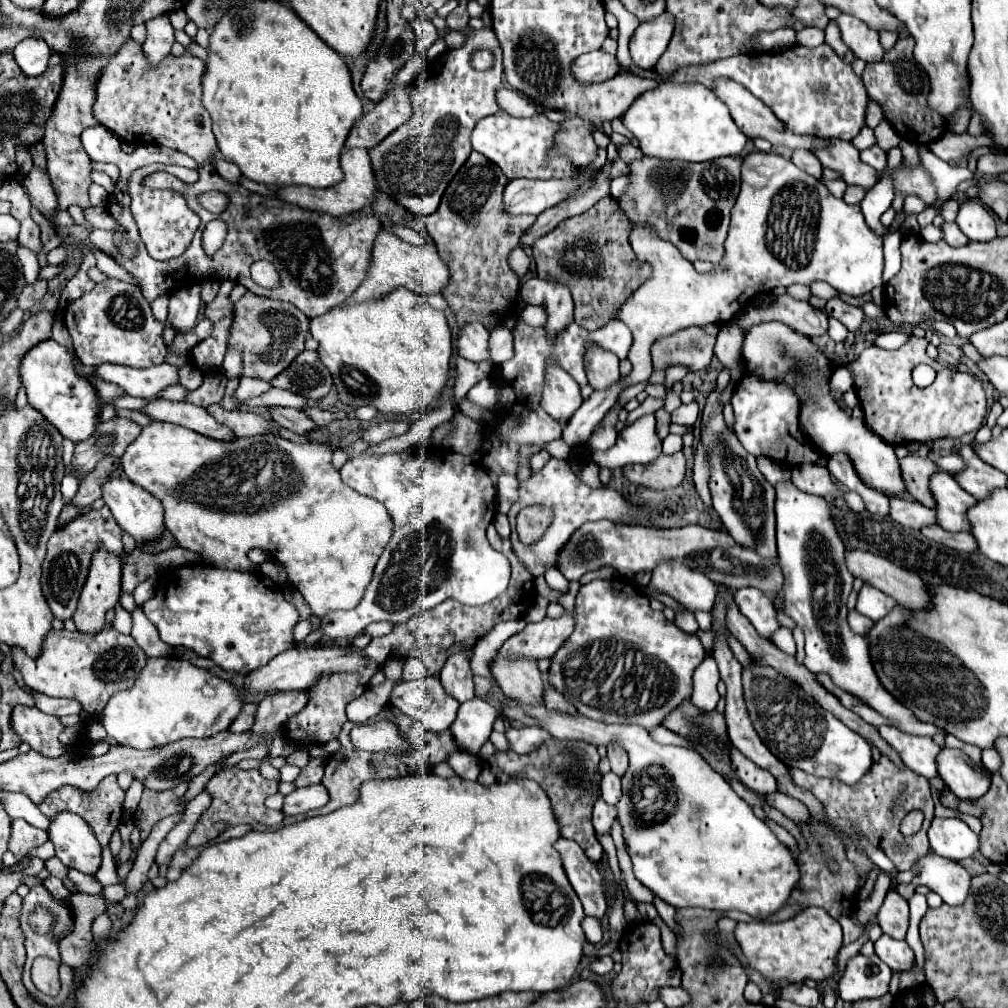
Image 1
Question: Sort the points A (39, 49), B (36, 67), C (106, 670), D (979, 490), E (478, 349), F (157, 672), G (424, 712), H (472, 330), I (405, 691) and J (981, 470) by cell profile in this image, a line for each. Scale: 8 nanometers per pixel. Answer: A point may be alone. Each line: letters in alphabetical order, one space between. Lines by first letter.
A B
C
D J
E H
F
G I

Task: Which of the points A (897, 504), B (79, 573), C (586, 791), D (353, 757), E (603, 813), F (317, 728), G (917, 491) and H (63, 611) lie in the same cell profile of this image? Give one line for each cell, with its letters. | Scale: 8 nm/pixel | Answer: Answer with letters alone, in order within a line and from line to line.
A
B H
C
D
E
F
G

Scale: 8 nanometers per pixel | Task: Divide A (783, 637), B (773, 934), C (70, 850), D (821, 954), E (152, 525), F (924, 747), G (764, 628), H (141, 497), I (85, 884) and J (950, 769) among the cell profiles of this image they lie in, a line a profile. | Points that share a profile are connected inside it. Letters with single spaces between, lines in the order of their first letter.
A
B D
C
E H
F
G
I
J

